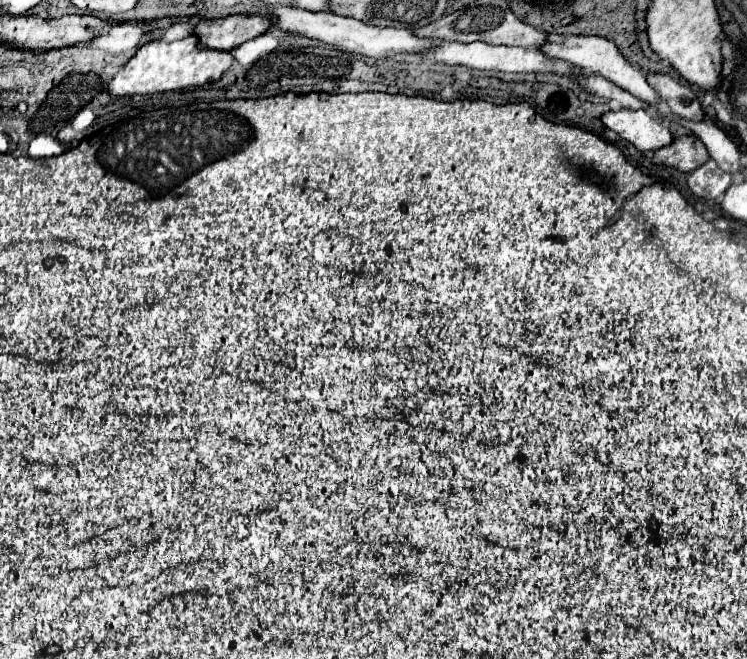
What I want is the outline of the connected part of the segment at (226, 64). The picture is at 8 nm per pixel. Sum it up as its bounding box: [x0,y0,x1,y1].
[109,35,233,97]

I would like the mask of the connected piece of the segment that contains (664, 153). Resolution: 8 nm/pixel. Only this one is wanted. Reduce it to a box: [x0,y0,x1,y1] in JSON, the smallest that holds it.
[653,135,709,173]

